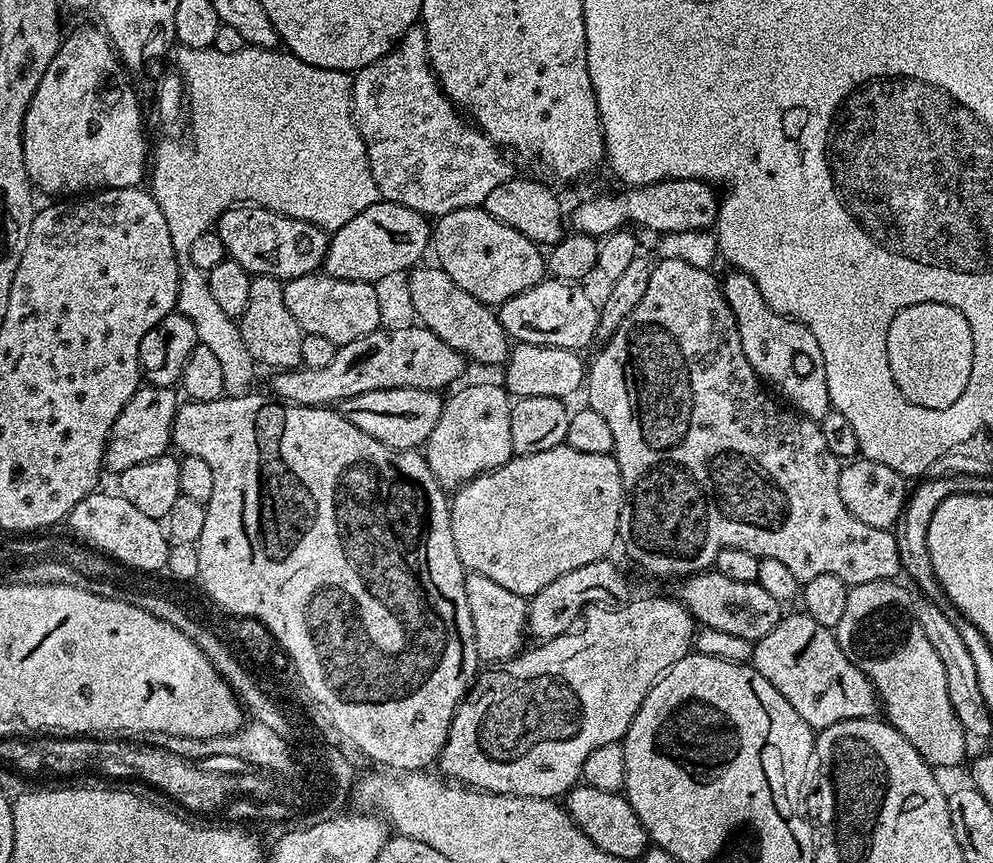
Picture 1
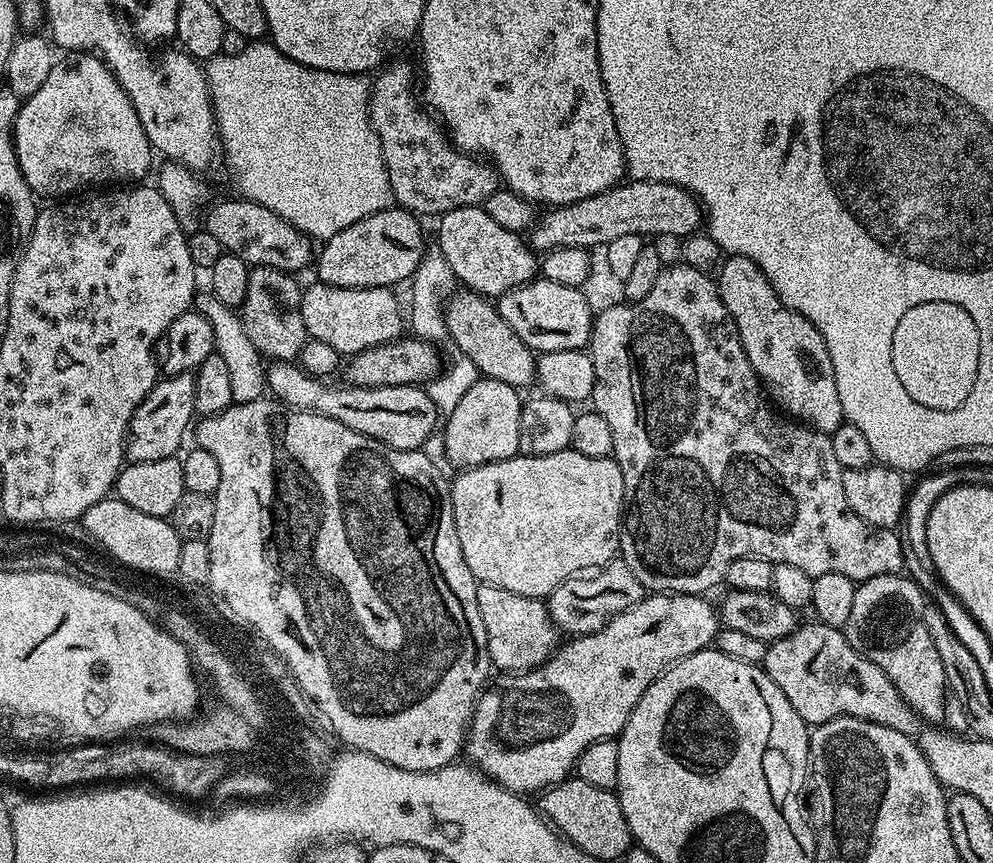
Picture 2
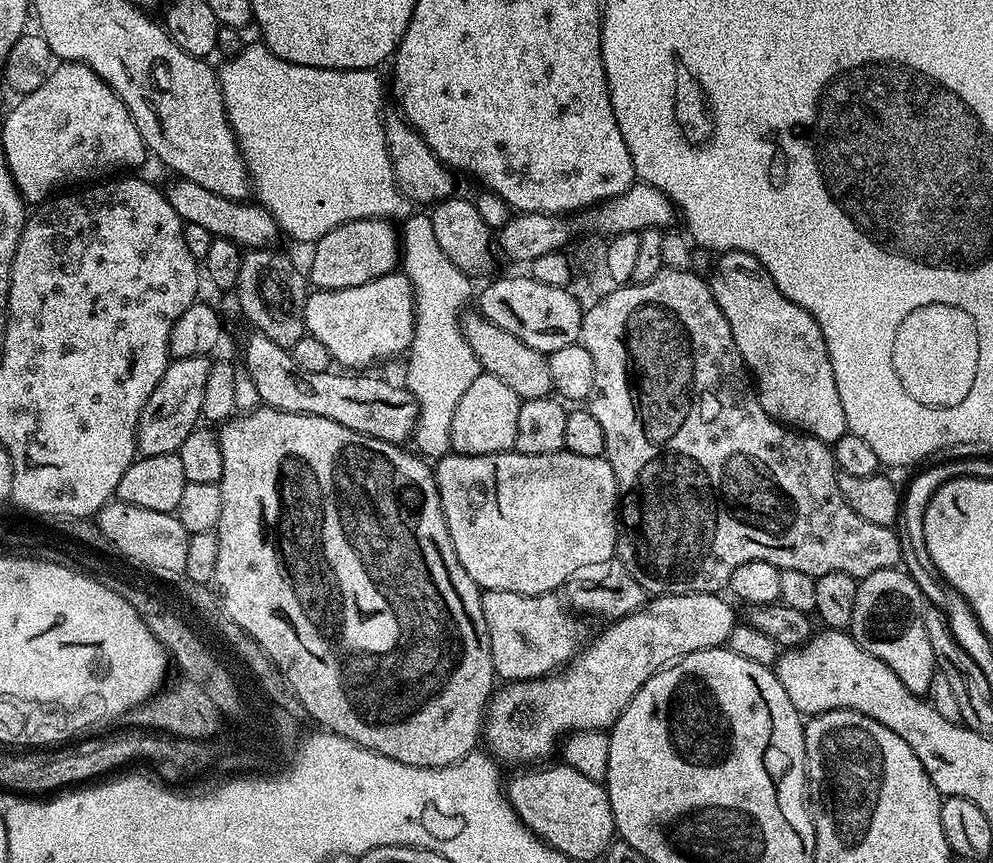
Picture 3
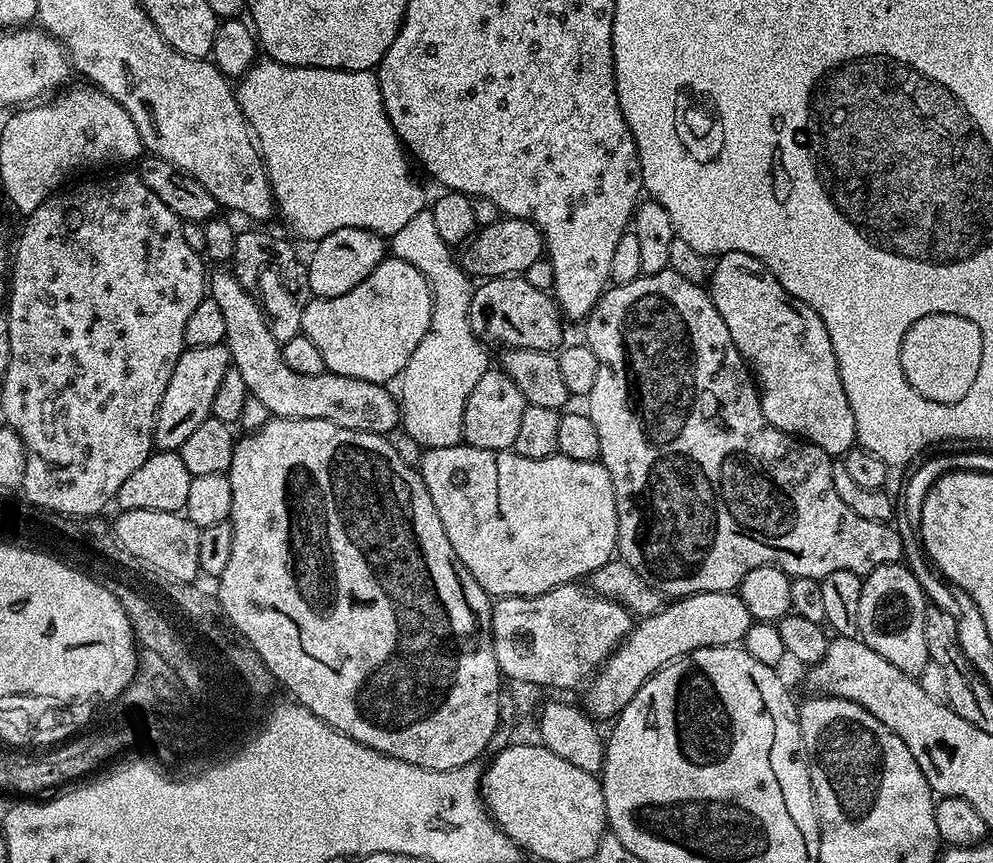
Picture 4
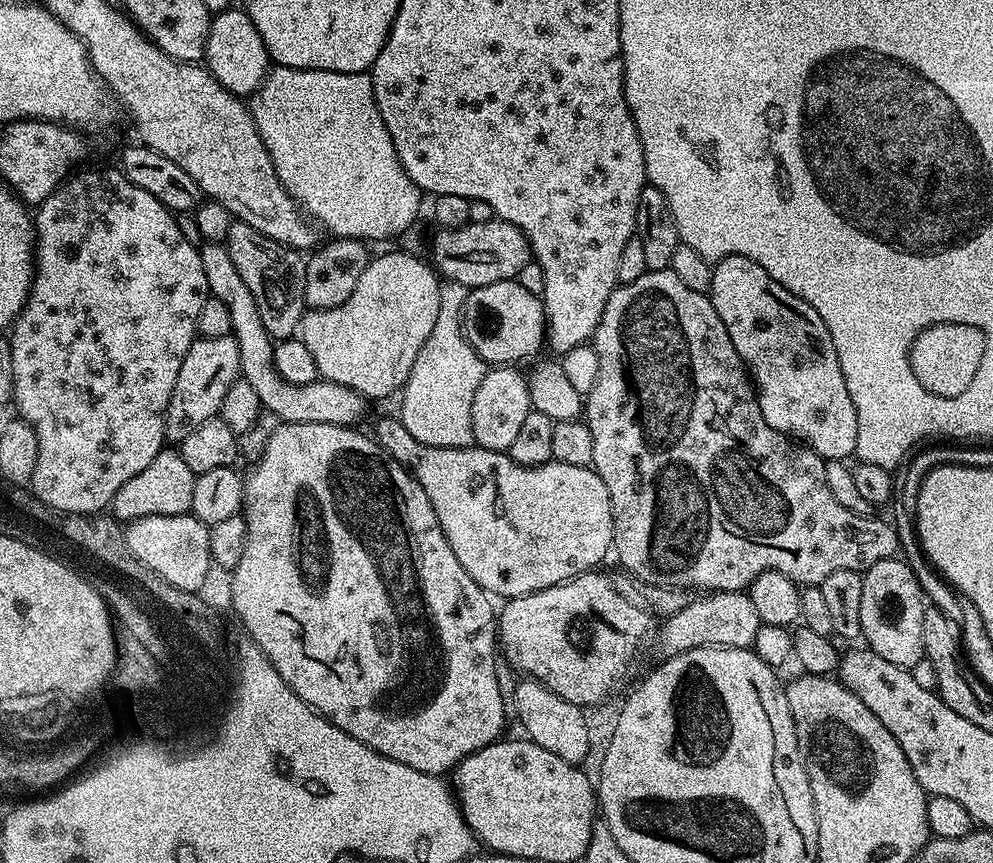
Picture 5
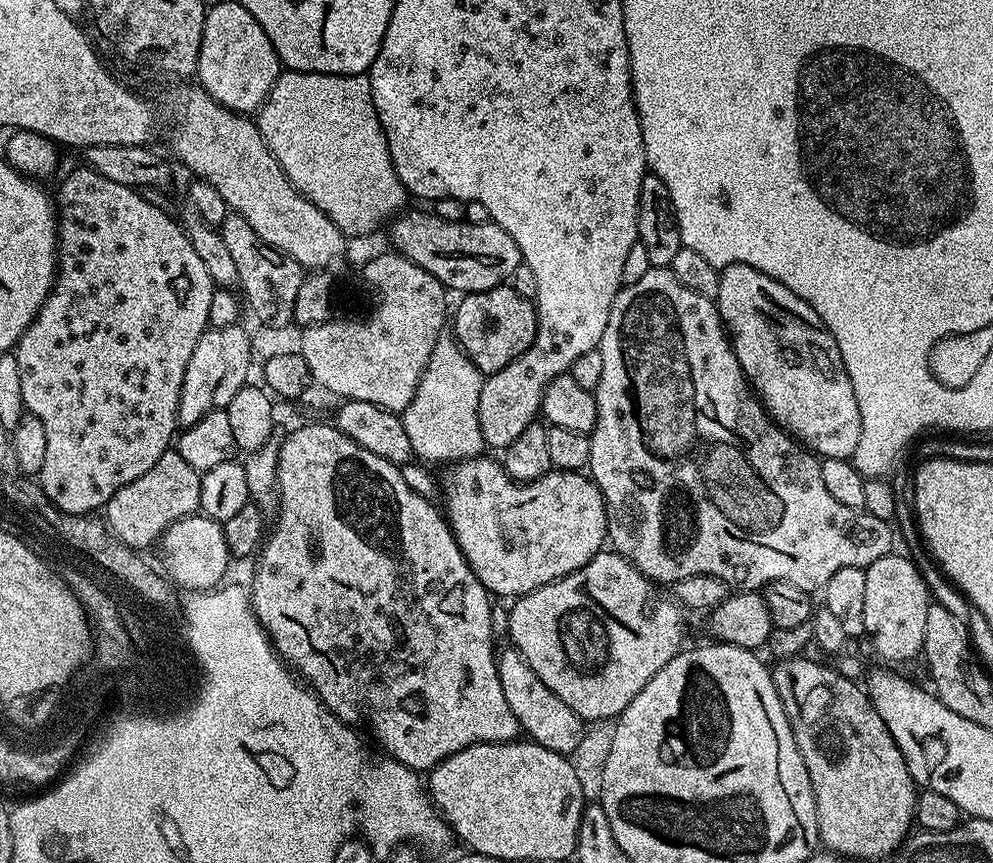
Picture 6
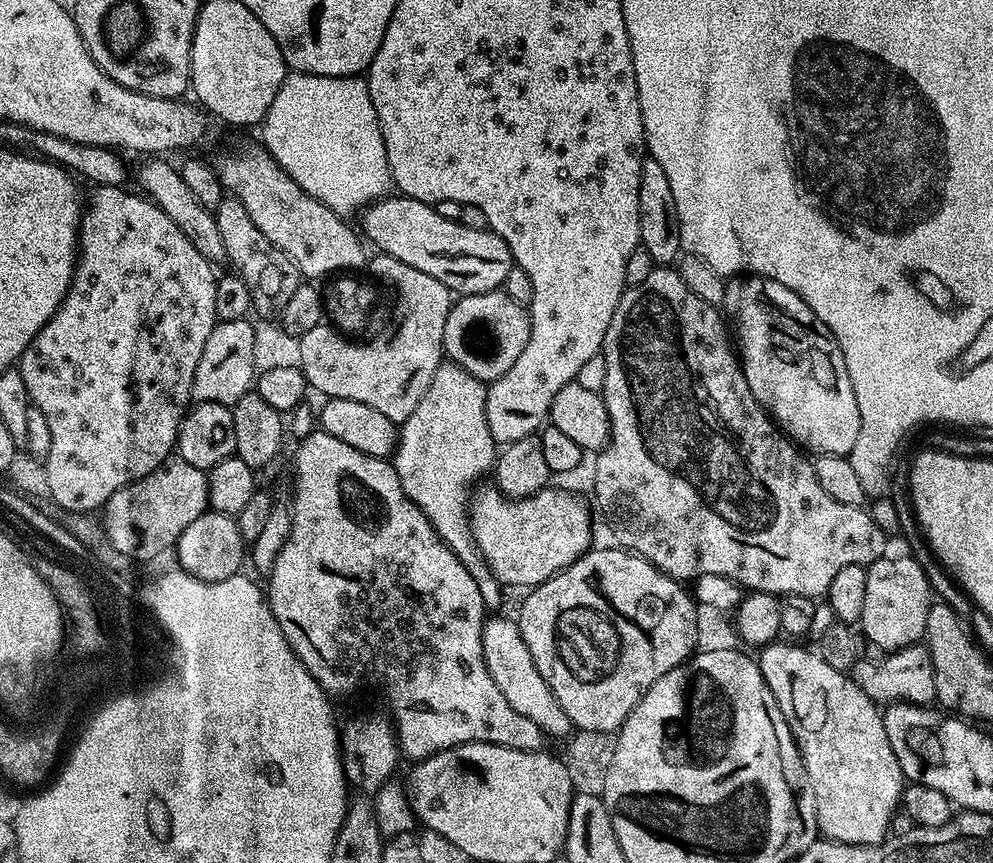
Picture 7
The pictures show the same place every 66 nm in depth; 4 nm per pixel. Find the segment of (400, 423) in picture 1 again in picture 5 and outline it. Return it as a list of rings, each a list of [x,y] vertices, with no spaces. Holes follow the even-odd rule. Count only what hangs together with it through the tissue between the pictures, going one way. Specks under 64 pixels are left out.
[[[204,242],[200,244],[199,249],[202,271],[206,273],[210,295],[222,298],[222,302],[226,302],[226,310],[230,310],[232,337],[238,342],[240,375],[243,380],[250,382],[250,386],[254,386],[261,409],[273,412],[280,422],[286,424],[359,425],[359,420],[367,414],[370,404],[365,396],[350,390],[350,386],[338,386],[338,382],[322,379],[310,382],[306,386],[294,386],[294,382],[286,382],[278,374],[272,361],[273,337],[269,336],[266,326],[262,326],[258,302],[254,302],[250,286],[242,282],[242,274],[238,274],[234,258],[230,258],[227,247],[220,242]]]

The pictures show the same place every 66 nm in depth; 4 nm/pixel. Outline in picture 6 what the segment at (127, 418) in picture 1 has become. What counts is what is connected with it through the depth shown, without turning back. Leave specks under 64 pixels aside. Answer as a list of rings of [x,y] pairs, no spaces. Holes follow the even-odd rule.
[[[222,326],[221,328],[209,327],[198,338],[198,346],[194,346],[194,354],[190,354],[190,363],[186,365],[186,378],[182,378],[182,390],[178,398],[178,410],[176,411],[176,422],[181,429],[194,426],[198,418],[210,414],[219,408],[227,409],[230,398],[242,390],[242,386],[249,383],[248,371],[252,368],[252,340],[244,326]]]

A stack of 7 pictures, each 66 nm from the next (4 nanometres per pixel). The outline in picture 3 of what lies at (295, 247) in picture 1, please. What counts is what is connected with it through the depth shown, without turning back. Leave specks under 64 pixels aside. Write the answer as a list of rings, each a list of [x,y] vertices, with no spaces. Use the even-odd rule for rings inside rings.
[[[172,178],[168,188],[163,189],[163,194],[185,224],[193,223],[202,226],[213,238],[221,236],[239,244],[244,250],[266,248],[277,243],[275,241],[276,236],[278,237],[276,220],[259,203],[222,198],[218,194],[210,194],[210,190],[183,178]]]

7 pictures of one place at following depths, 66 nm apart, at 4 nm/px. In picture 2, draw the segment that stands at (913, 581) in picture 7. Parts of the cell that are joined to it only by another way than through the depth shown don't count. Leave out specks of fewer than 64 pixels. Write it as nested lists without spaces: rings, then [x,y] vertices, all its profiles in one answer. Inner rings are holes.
[[[882,574],[878,578],[861,580],[856,585],[854,603],[850,609],[850,618],[846,618],[843,626],[844,637],[850,642],[862,658],[874,662],[886,678],[894,684],[898,694],[909,704],[920,717],[921,721],[936,726],[944,716],[944,696],[946,700],[946,685],[944,671],[942,670],[942,658],[938,658],[938,646],[934,646],[934,638],[930,638],[930,630],[926,630],[924,621],[924,609],[926,597],[916,583],[904,574]]]

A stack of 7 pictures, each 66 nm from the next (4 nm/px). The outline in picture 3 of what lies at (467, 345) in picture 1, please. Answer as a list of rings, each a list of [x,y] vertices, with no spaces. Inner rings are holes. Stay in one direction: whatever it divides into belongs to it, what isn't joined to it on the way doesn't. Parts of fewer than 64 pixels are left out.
[[[465,311],[461,315],[461,324],[463,336],[469,342],[470,350],[474,350],[483,371],[502,378],[502,382],[506,382],[506,386],[510,386],[510,390],[514,390],[514,394],[518,394],[521,400],[533,400],[553,395],[550,366],[545,353],[526,346],[526,342],[502,330],[502,326],[494,326],[494,322],[480,315],[479,311]]]

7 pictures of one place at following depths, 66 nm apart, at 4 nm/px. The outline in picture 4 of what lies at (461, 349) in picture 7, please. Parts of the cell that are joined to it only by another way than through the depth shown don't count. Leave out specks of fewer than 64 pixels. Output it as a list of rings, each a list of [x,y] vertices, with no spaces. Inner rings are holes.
[[[520,274],[494,276],[481,284],[484,285],[481,288],[479,285],[473,291],[468,315],[470,326],[481,342],[500,344],[504,348],[533,348],[543,352],[561,347],[565,321],[560,305],[549,293],[534,290],[534,286],[530,286],[530,282],[526,282]]]

